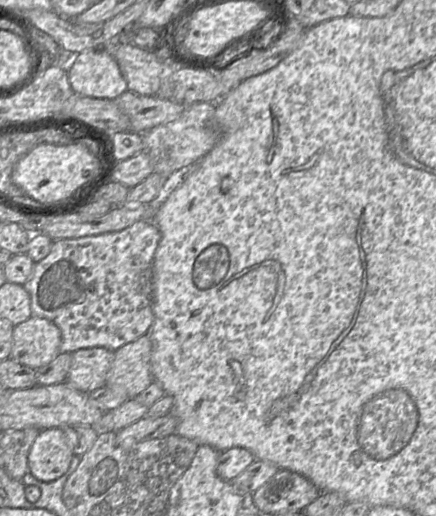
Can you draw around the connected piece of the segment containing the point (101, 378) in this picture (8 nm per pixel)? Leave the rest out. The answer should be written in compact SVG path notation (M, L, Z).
M102 347L77 350L72 353L66 382L80 392L93 392L106 385L113 359L114 352Z

